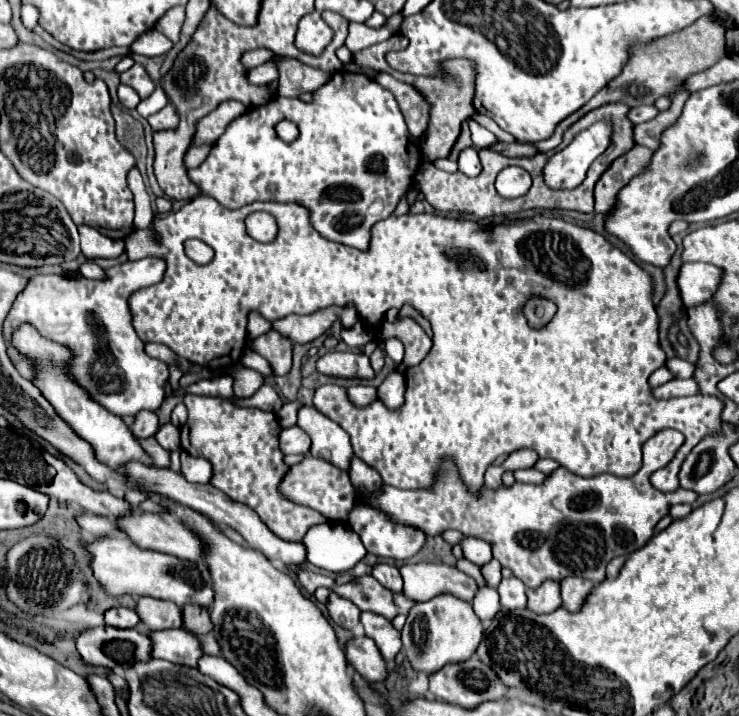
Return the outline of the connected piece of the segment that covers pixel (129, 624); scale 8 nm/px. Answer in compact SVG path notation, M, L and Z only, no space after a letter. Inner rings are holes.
M110 608L106 610L106 624L114 628L134 628L140 624L140 618L130 608Z

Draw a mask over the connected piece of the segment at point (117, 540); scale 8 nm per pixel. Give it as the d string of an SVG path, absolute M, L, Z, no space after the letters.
M128 536L100 538L96 542L90 542L86 548L92 554L94 576L112 596L120 596L120 594L130 594L132 598L152 596L160 600L170 600L180 608L186 604L210 608L214 602L212 576L204 562L180 560L170 554L138 548Z

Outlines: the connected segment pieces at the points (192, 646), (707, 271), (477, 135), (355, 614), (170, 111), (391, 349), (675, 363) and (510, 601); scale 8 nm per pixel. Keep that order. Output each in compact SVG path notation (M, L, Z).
M184 628L178 630L144 630L152 642L152 658L170 660L174 664L196 666L200 652L198 636L190 634Z
M704 262L682 264L676 278L682 304L686 308L692 308L706 302L712 296L712 292L716 292L718 280L720 280L720 270L712 264Z
M470 118L468 124L470 124L470 132L472 132L472 142L476 148L488 148L490 144L496 142L496 136L490 130L486 130L484 126L480 126L476 120Z
M334 592L330 594L328 612L330 612L330 618L334 620L334 624L338 624L346 630L354 630L360 624L360 610L356 608L356 604L352 604L350 600L344 600L340 596L334 596Z
M166 106L160 112L156 112L156 120L148 120L148 122L150 122L150 126L152 126L154 132L172 130L172 128L178 126L178 116L176 116L174 106Z
M390 338L385 340L385 351L387 355L397 364L399 365L404 358L404 345L397 338Z
M668 358L664 366L672 372L674 378L690 378L692 372L694 372L694 364L680 360L680 358Z
M516 576L502 578L502 582L500 582L500 586L496 590L500 594L500 604L504 608L508 608L508 610L524 608L526 602L528 602L528 598L526 598L526 586Z

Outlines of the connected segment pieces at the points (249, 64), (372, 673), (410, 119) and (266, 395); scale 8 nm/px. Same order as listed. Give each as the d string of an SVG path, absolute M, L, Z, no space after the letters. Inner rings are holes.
M252 50L252 52L246 52L244 56L242 56L242 64L244 64L244 68L246 70L252 70L252 68L256 68L256 66L260 66L262 62L266 62L266 60L270 60L270 56L272 56L272 52L268 52L268 50Z
M366 636L354 638L346 646L348 664L352 664L366 682L382 682L388 678L388 668L380 650Z
M380 74L376 78L376 82L394 94L394 98L400 106L400 112L406 120L406 126L410 130L410 135L419 137L420 134L424 133L429 120L429 105L426 100L412 86L396 80L390 74Z
M264 384L254 396L250 398L236 398L232 396L232 402L236 406L254 406L254 408L262 408L262 410L272 410L272 412L278 412L282 402L276 394L276 390L270 386L270 384Z

